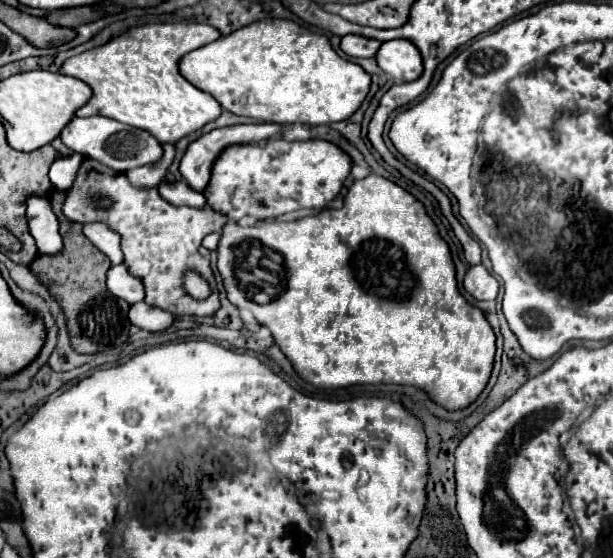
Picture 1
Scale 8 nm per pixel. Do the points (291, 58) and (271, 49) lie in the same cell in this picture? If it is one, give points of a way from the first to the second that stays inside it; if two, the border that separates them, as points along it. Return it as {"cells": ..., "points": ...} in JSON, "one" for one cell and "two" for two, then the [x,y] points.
{"cells":"one","points":[[279,59]]}

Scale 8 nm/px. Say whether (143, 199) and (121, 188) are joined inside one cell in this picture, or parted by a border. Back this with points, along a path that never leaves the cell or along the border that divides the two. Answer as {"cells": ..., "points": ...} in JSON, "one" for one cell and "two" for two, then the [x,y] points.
{"cells":"one","points":[[131,199]]}

